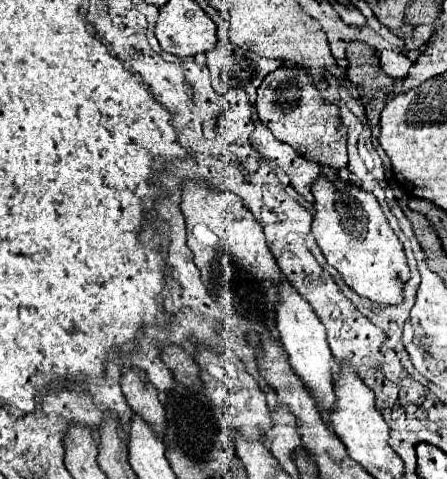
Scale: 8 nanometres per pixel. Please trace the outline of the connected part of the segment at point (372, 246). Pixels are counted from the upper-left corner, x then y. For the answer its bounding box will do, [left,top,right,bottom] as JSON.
[311,177,411,305]

